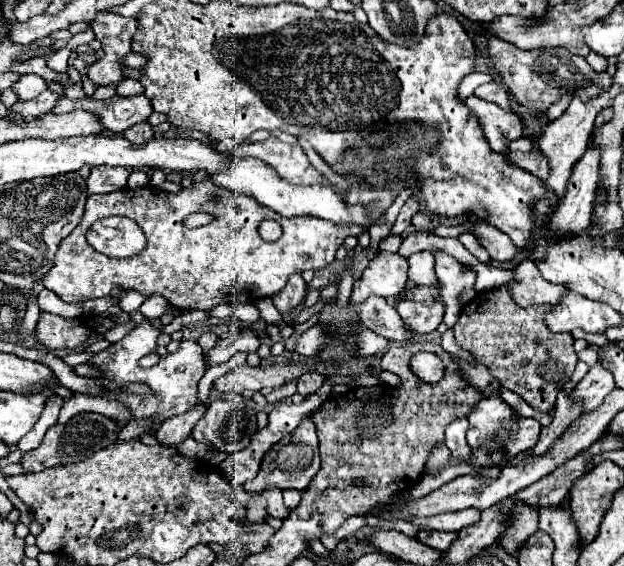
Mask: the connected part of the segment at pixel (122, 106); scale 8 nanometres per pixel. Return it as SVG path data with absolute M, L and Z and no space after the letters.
M144 94L138 96L113 96L107 100L93 100L93 98L61 98L57 106L53 108L55 114L73 112L73 110L87 110L101 116L101 124L111 132L123 132L125 128L131 128L137 122L147 122L153 108Z

